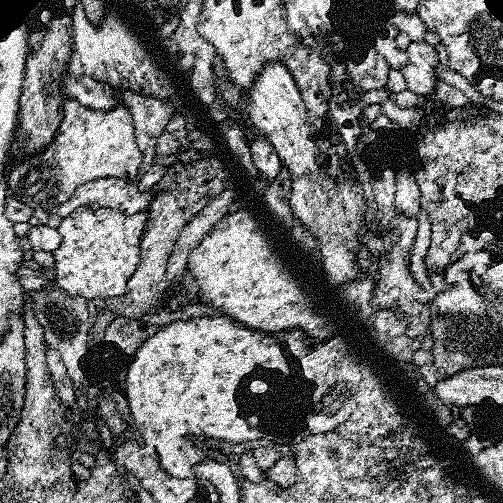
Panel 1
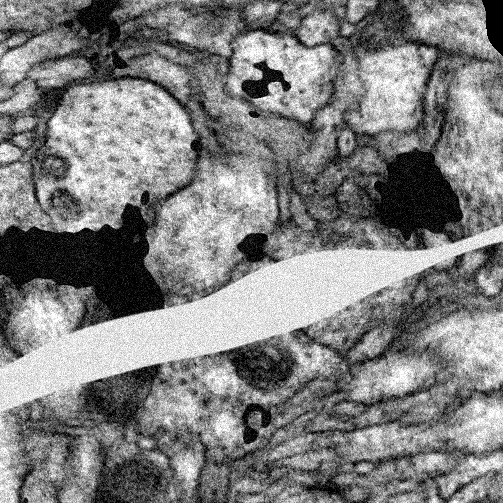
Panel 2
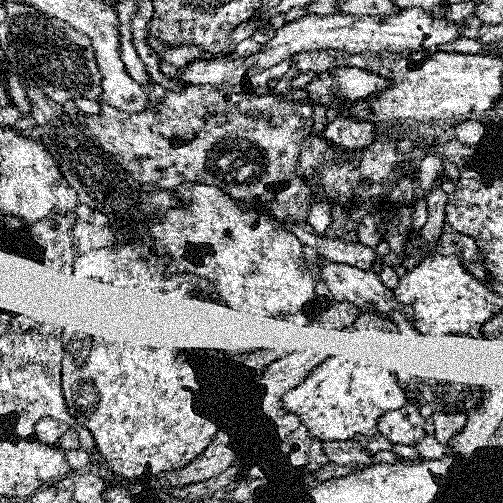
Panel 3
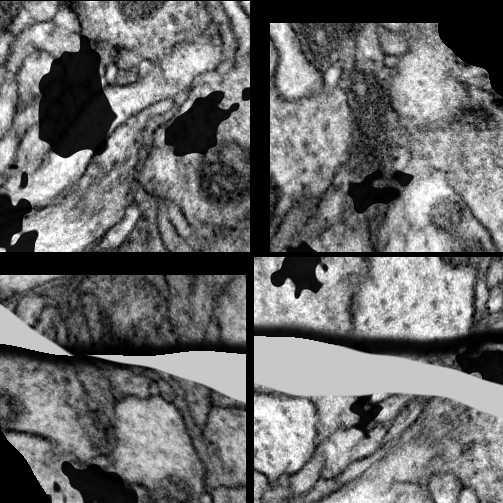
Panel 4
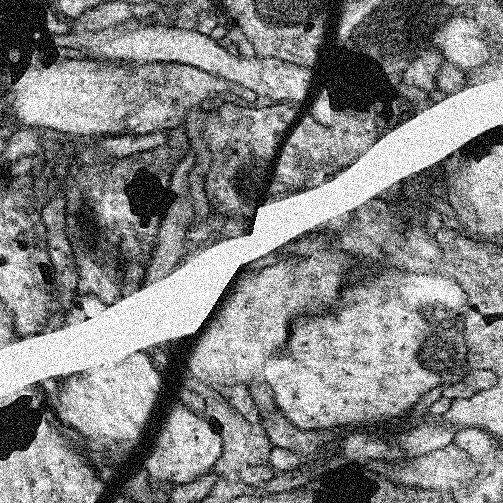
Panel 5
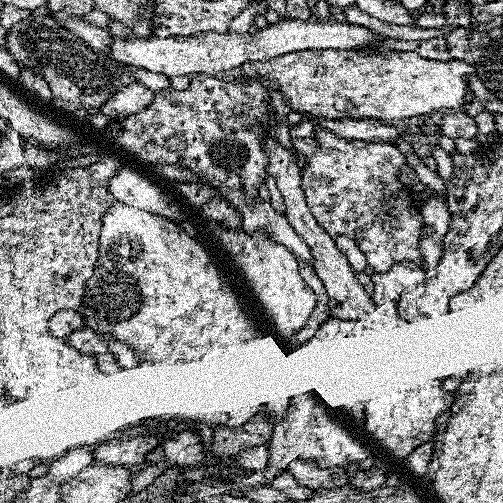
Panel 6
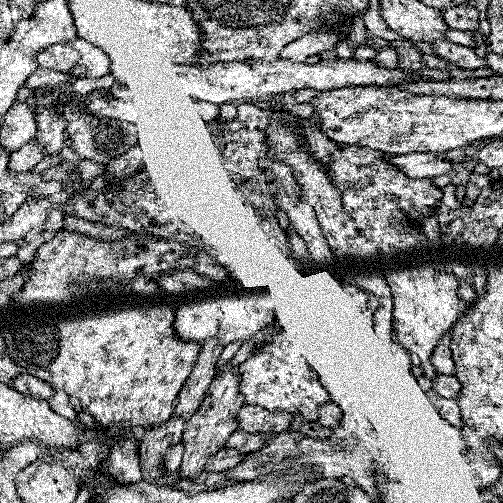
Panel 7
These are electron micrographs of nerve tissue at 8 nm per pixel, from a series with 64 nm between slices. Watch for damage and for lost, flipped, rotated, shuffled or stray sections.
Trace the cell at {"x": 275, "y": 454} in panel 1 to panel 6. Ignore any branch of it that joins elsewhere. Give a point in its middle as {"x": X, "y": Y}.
{"x": 87, "y": 341}

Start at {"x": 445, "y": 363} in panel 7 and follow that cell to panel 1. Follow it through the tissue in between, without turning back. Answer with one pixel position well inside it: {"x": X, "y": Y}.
{"x": 18, "y": 213}

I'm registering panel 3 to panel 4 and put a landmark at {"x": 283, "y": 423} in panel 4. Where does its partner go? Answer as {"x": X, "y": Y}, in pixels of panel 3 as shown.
{"x": 328, "y": 395}

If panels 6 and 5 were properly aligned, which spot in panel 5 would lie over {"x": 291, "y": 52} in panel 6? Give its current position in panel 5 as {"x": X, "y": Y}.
{"x": 194, "y": 68}

